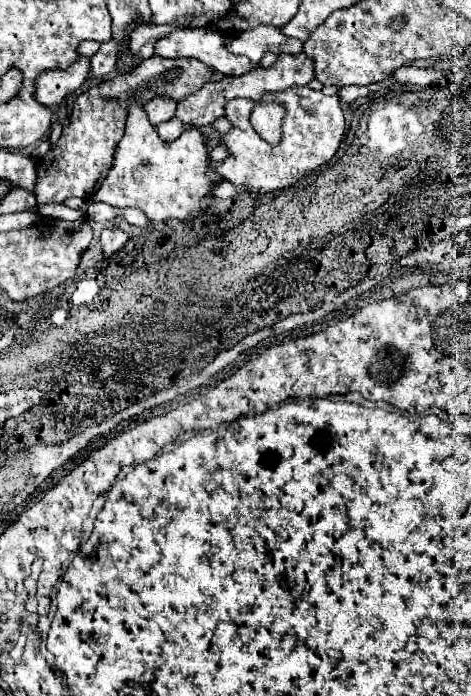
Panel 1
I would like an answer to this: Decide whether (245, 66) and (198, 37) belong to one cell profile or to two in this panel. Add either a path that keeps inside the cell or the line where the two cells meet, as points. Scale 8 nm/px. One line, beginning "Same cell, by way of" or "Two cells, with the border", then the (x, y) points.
Same cell, by way of (209, 58), (199, 50)

